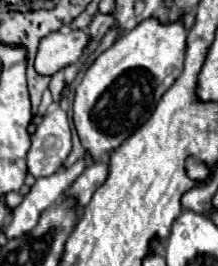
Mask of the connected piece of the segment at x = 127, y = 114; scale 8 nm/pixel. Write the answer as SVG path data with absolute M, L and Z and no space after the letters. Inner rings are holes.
M149 18L137 24L137 28L123 32L121 38L89 66L75 88L73 124L85 152L95 162L109 156L147 122L165 90L183 72L185 46L187 30L181 20L161 24L157 18Z

